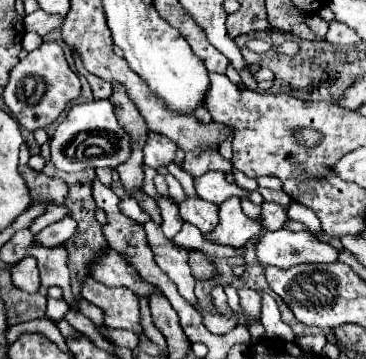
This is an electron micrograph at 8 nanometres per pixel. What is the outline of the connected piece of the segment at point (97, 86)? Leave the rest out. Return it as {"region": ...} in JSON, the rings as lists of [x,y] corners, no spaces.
{"region":[[[74,54],[74,60],[76,60],[76,68],[78,68],[78,72],[86,76],[86,80],[88,80],[88,84],[90,84],[90,88],[92,88],[92,96],[94,96],[94,100],[110,98],[110,96],[112,96],[112,84],[110,84],[110,82],[102,82],[98,76],[90,74],[88,70],[84,70],[84,66],[82,66],[82,62],[76,58],[76,54]]]}

